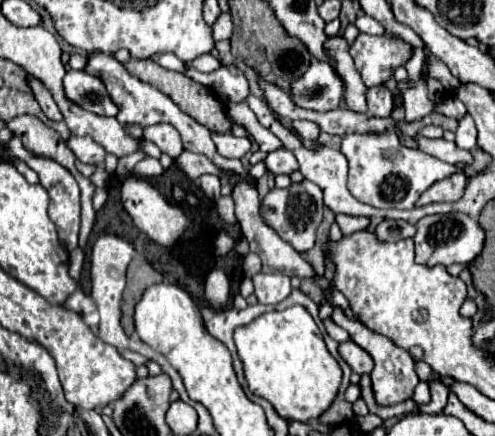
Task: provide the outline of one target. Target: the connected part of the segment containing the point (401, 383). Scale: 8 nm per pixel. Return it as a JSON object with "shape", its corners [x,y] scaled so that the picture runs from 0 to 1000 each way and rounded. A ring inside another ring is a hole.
{"shape":[[[685,704],[673,709],[669,732],[689,755],[697,755],[709,768],[709,782],[713,787],[721,787],[725,796],[733,796],[749,814],[749,823],[758,833],[758,842],[749,851],[749,874],[754,874],[754,901],[758,901],[762,929],[786,933],[786,929],[802,929],[802,924],[822,920],[834,906],[838,883],[846,878],[846,865],[838,860],[838,828],[834,828],[834,819],[822,805],[814,805],[810,796],[802,796],[786,773],[778,773],[770,764],[758,764],[745,750],[737,750],[729,736],[709,732],[705,722],[697,722],[693,709],[685,709]]]}

